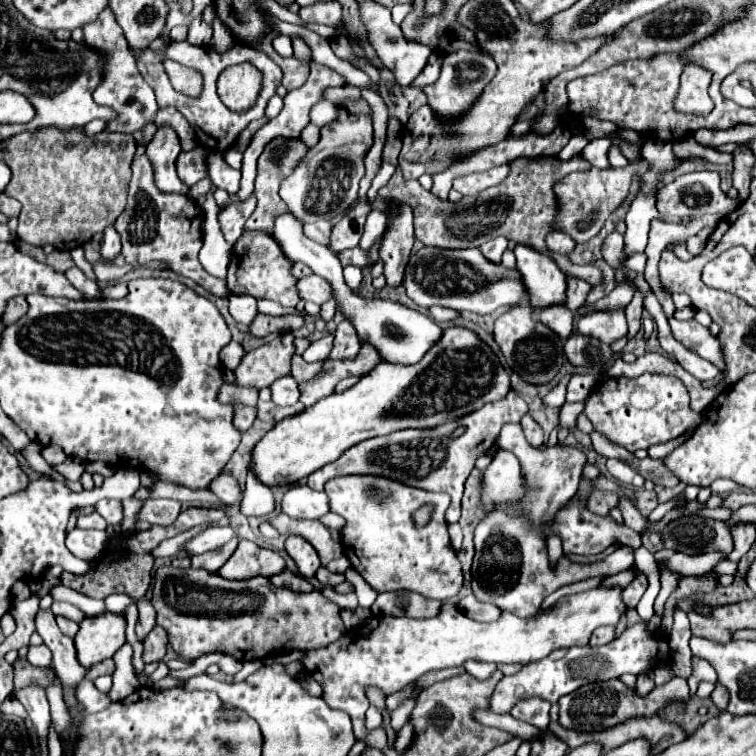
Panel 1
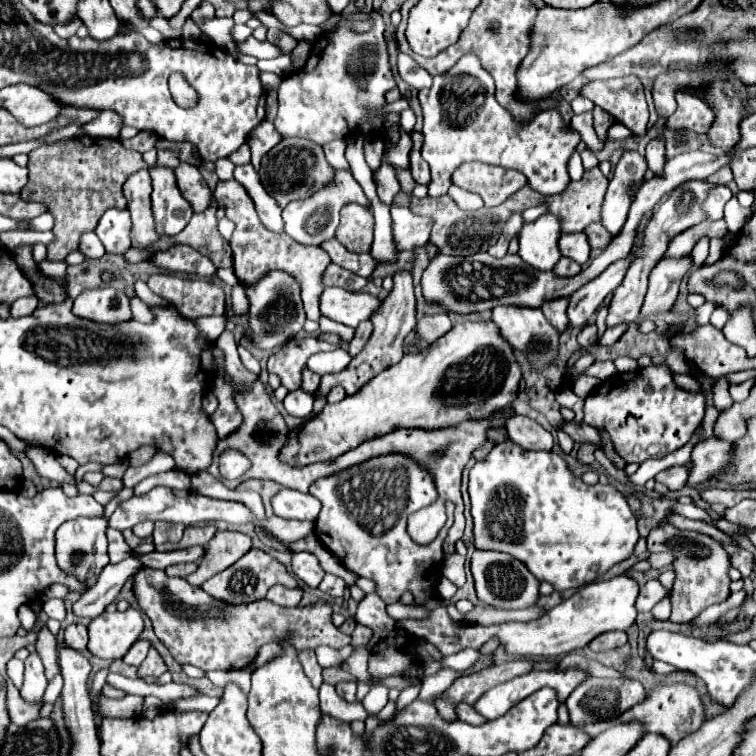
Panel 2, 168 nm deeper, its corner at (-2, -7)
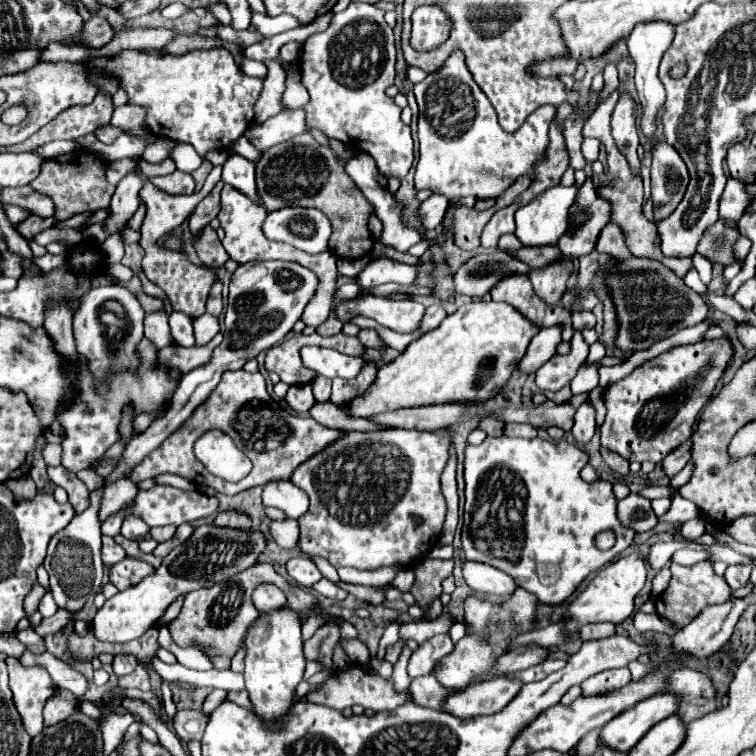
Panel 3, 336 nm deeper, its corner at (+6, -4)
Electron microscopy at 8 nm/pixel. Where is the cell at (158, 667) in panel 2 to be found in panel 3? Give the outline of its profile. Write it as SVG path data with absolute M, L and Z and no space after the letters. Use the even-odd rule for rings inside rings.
M138 665L130 675L126 677L120 677L118 679L118 685L128 689L128 687L136 687L136 689L142 689L142 691L148 691L150 689L150 677L146 673L146 669L142 665Z

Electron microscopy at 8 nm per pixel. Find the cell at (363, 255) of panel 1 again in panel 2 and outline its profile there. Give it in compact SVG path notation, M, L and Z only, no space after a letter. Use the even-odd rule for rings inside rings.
M392 206L390 216L392 216L392 236L398 252L414 250L428 242L432 228L430 218L416 216L408 208L400 208L400 206Z

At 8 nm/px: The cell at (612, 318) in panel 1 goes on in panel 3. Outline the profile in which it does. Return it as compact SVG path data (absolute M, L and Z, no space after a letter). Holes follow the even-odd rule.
M660 139L652 147L652 201L656 223L668 217L684 197L688 185L688 169L678 151Z

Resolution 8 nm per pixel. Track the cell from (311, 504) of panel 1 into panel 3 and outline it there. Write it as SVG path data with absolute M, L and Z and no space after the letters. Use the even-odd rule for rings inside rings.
M278 479L264 485L264 507L282 509L290 519L300 519L308 511L308 495L288 479Z

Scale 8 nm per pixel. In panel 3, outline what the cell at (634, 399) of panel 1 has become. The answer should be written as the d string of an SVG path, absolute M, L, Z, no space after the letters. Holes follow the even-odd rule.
M718 337L710 341L700 341L694 345L678 345L672 347L666 353L660 353L658 357L642 363L634 369L634 373L614 385L610 385L604 391L606 401L606 419L602 425L602 447L618 453L620 457L628 461L662 461L672 449L676 449L682 441L686 441L692 435L692 425L702 411L702 407L710 401L716 383L724 375L730 359L732 359L734 347L730 337Z

